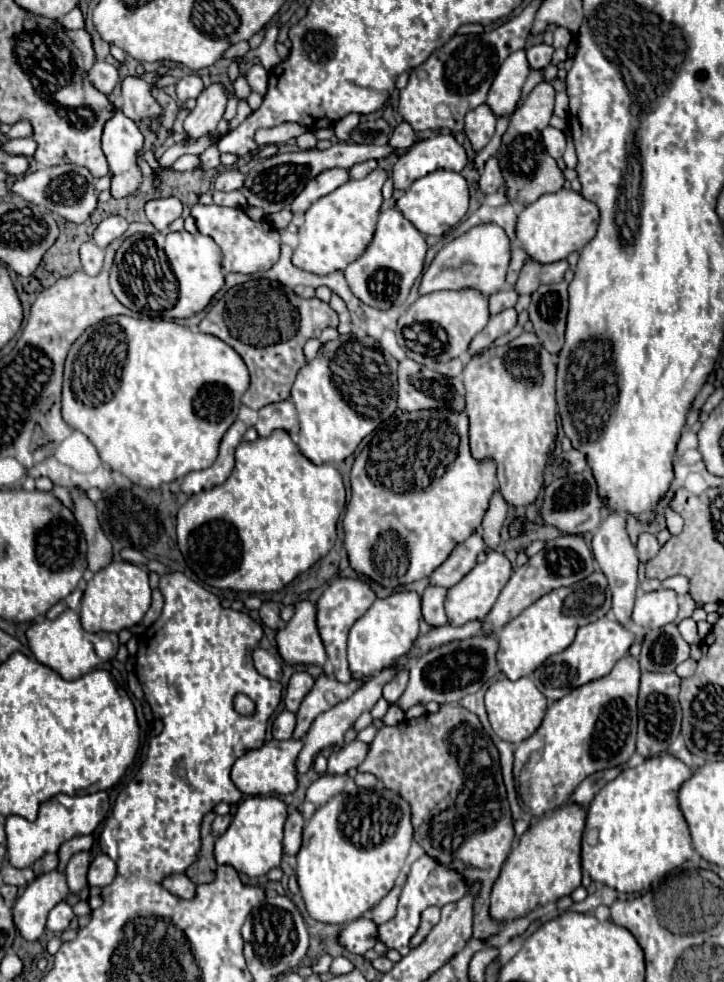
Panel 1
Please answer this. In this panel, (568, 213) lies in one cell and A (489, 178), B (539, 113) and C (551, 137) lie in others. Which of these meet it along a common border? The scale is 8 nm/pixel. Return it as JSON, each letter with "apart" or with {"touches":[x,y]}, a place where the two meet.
{"A":"apart","B":{"touches":[542,195]},"C":"apart"}

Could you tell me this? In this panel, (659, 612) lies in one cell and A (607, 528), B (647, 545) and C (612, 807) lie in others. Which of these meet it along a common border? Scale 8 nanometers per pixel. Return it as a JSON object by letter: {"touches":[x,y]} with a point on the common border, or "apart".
{"A":{"touches":[633,607]},"B":"apart","C":"apart"}

